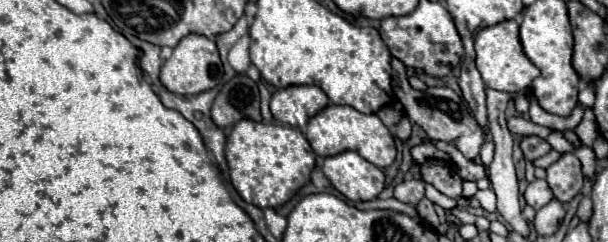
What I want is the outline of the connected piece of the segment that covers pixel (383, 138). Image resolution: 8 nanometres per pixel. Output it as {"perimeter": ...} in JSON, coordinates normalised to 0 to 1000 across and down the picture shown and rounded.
{"perimeter":[[[543,426],[536,450],[520,467],[507,500],[503,574],[510,583],[516,632],[526,649],[546,649],[546,640],[559,640],[566,624],[586,624],[592,649],[599,649],[602,665],[609,665],[612,682],[618,682],[625,698],[641,690],[651,657],[648,566],[638,541],[638,525],[622,492],[622,475],[599,475],[572,434]]]}

